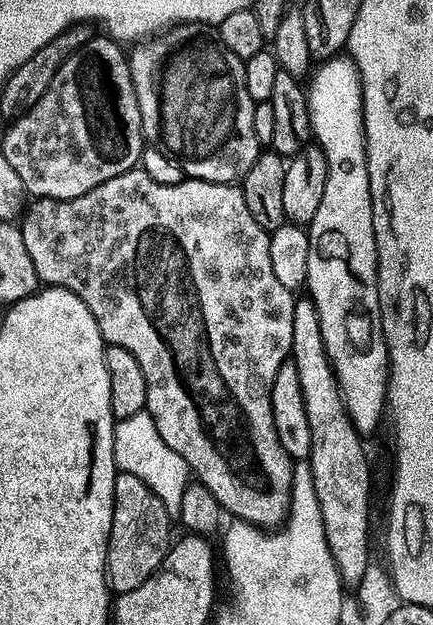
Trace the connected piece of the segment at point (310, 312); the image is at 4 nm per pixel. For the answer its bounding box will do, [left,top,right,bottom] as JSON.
[293,297,373,514]

